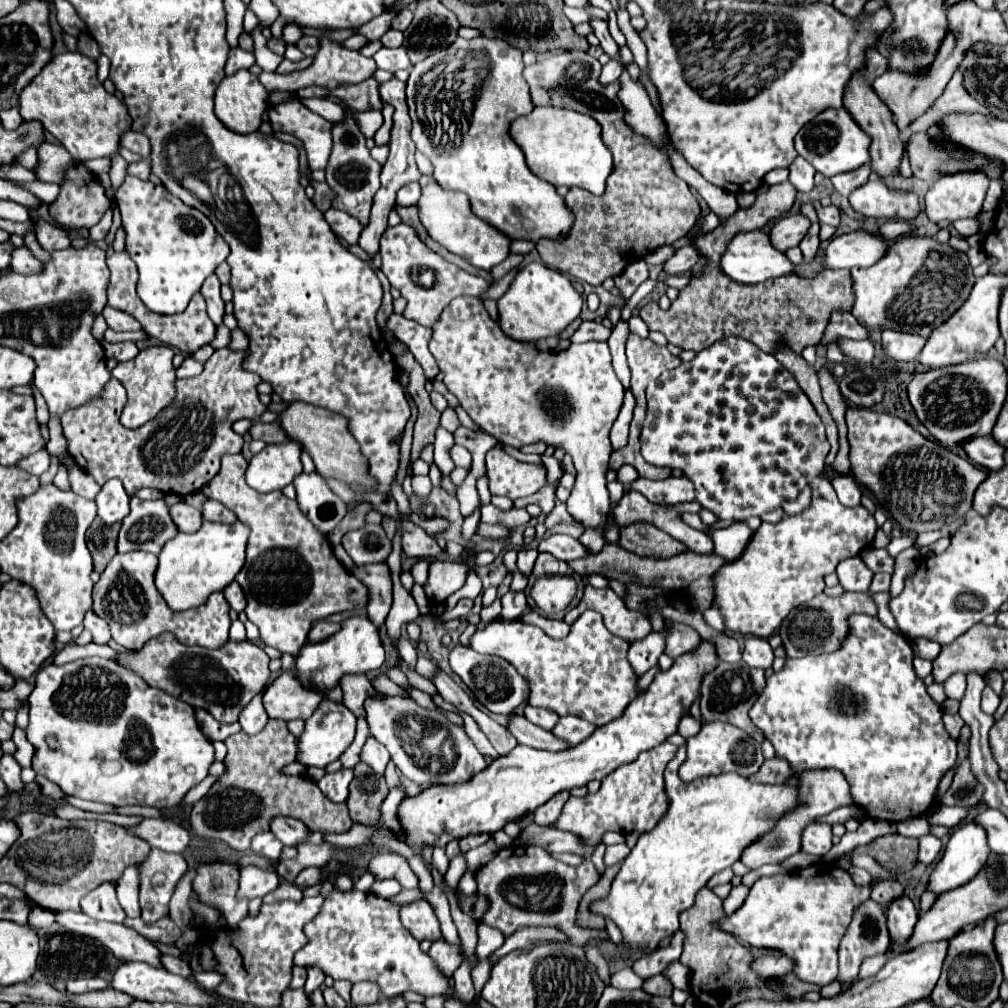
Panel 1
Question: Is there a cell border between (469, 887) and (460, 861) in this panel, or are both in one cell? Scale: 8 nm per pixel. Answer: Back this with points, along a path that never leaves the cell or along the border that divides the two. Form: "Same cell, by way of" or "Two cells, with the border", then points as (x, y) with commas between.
Two cells, with the border (458, 891), (460, 879), (468, 870)

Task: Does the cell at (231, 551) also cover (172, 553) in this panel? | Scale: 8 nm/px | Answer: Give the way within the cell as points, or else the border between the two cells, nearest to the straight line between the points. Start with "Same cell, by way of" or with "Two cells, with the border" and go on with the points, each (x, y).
Same cell, by way of (202, 553)

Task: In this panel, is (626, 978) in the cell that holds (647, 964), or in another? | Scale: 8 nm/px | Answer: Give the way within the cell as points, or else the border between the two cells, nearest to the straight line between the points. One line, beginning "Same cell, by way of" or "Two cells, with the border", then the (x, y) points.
Two cells, with the border (630, 965), (634, 970), (634, 973), (636, 973), (638, 977), (641, 977), (644, 980)

